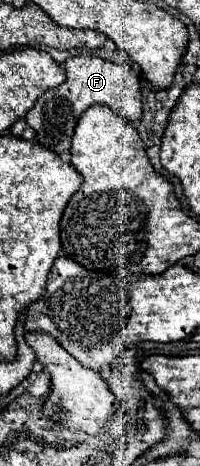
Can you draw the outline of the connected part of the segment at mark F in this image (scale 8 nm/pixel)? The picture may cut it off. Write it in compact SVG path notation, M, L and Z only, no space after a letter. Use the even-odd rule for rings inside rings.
M73 56L65 60L67 80L55 88L43 92L35 106L27 112L27 124L37 132L37 140L57 154L67 154L71 148L71 136L79 116L93 104L107 104L131 124L137 124L143 114L141 102L141 78L133 72L129 62L109 62L99 56Z

